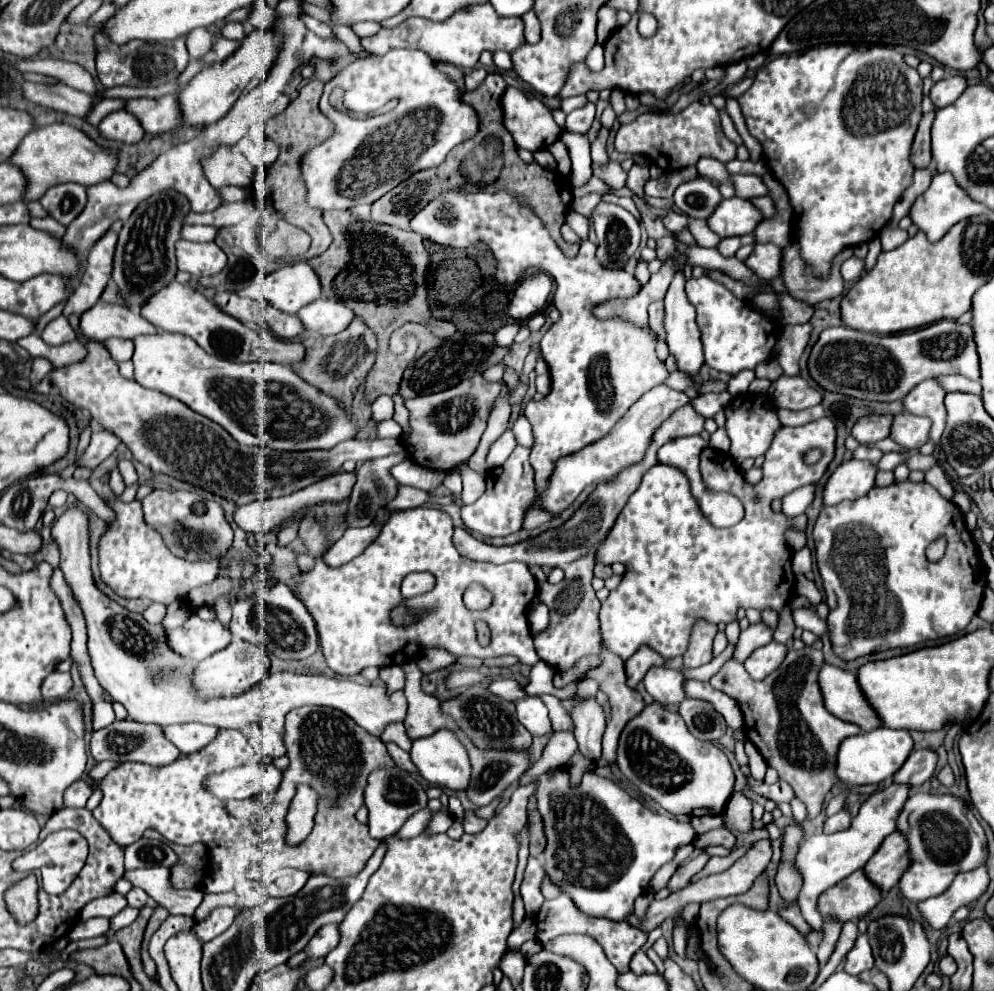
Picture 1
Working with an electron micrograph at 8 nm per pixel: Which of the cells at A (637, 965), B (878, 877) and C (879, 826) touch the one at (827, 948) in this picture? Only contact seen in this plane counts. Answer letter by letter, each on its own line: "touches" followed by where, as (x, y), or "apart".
A: apart
B: apart
C: touches (821, 925)

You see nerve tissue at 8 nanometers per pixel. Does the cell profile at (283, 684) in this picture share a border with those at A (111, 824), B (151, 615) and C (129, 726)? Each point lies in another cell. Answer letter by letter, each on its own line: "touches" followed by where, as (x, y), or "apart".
A: touches (230, 728)
B: touches (148, 621)
C: touches (146, 722)

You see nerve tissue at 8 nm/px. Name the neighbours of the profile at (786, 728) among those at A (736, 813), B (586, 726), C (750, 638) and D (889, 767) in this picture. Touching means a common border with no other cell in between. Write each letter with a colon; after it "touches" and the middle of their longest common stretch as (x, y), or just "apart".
A: apart
B: apart
C: touches (737, 661)
D: touches (837, 751)

